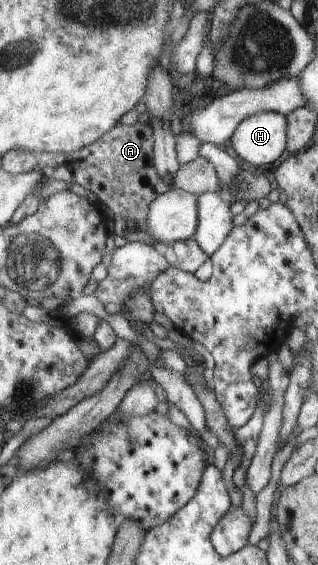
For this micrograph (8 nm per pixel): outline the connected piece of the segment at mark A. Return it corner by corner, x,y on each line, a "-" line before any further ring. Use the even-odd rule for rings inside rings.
150,123
116,125
108,129
96,142
71,153
37,153
37,167
44,177
77,183
97,196
97,203
109,212
113,236
126,242
140,242
154,246
146,228
149,204
171,188
157,173
153,163
153,134

